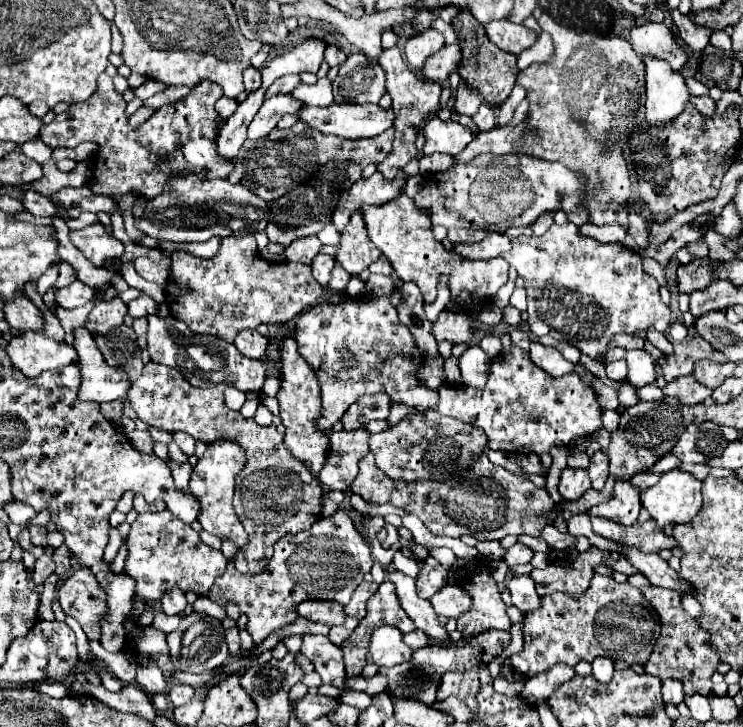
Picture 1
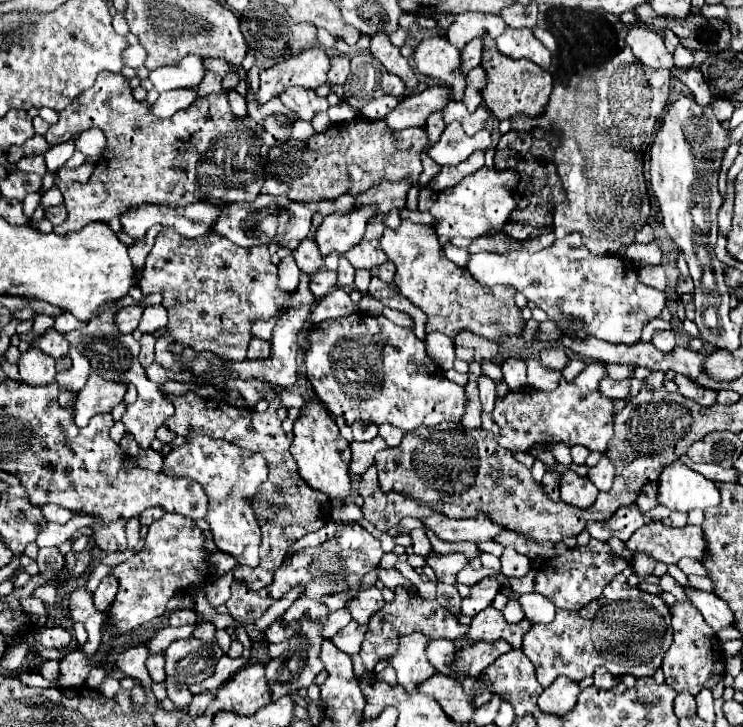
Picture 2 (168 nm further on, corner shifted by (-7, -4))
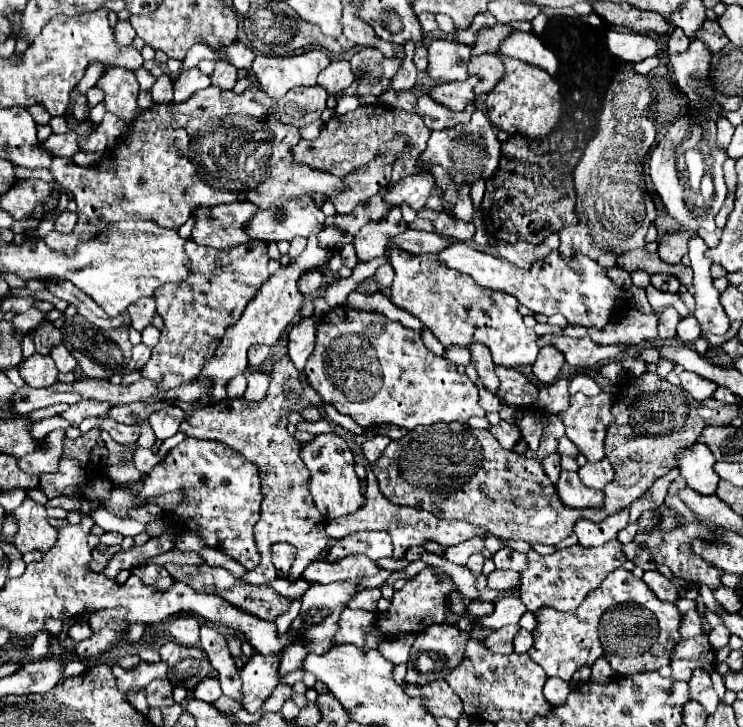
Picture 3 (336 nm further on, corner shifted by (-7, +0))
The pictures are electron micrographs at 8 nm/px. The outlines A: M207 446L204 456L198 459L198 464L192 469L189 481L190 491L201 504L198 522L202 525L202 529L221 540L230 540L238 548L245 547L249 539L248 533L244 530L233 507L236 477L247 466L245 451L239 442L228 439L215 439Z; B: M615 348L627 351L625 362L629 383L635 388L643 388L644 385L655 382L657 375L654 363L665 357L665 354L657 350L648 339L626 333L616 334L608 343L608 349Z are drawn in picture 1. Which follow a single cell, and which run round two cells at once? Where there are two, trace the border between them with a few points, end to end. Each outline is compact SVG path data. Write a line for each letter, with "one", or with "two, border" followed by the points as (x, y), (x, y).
A: one
B: two, border (627, 351), (641, 349), (655, 360)

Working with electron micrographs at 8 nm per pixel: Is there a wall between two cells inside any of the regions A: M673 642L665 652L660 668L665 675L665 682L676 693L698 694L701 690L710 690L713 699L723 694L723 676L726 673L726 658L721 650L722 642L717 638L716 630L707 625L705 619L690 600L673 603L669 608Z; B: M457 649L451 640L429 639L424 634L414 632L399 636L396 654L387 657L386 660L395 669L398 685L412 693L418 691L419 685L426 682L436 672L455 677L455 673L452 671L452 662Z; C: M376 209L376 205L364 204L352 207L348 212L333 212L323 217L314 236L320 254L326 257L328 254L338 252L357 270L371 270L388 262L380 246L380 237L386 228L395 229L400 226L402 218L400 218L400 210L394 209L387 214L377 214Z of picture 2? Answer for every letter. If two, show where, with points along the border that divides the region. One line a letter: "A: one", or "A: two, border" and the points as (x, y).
A: one
B: two, border (430, 639), (425, 646), (425, 656), (437, 671)
C: two, border (376, 214), (367, 221), (359, 241), (341, 254)

